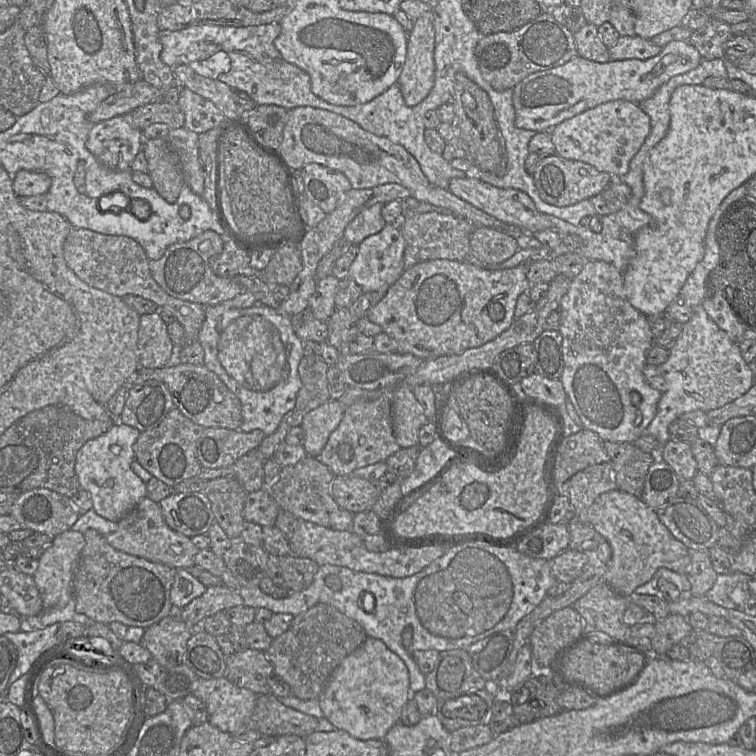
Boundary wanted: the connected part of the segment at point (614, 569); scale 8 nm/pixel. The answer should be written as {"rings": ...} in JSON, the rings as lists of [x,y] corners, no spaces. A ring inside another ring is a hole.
{"rings":[[[618,489],[598,496],[587,510],[587,522],[608,541],[612,557],[606,565],[603,581],[614,591],[626,597],[632,597],[636,588],[649,582],[660,568],[667,568],[681,575],[689,573],[691,551],[659,520],[656,510],[648,507],[639,497]]]}

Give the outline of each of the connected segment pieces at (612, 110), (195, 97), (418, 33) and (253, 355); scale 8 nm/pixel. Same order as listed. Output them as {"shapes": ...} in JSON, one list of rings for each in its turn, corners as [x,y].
{"shapes":[[[[612,100],[566,119],[550,130],[555,154],[566,159],[588,163],[599,171],[608,172],[613,178],[624,176],[630,167],[630,162],[640,150],[651,131],[651,119],[639,104],[627,100]]],[[[185,87],[177,90],[175,102],[185,117],[183,128],[197,134],[216,127],[220,127],[221,132],[230,123],[211,101]]],[[[428,11],[414,21],[413,29],[408,33],[406,60],[397,81],[404,101],[410,107],[421,103],[429,95],[435,84],[434,47],[433,12]]],[[[231,300],[224,301],[206,306],[205,320],[197,341],[204,350],[203,365],[215,373],[241,402],[242,423],[239,430],[250,432],[260,429],[266,436],[273,434],[283,416],[295,407],[296,397],[302,386],[298,366],[305,354],[305,343],[295,334],[290,317],[263,304],[257,303],[241,309],[233,307]]]]}

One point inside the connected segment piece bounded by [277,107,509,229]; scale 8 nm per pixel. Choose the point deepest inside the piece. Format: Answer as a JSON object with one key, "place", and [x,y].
{"place":[311,135]}

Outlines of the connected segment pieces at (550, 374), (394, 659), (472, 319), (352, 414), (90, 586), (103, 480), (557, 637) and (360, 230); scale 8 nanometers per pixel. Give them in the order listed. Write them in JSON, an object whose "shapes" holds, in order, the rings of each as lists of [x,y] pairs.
{"shapes":[[[[544,330],[533,342],[535,372],[550,379],[559,379],[564,369],[562,335],[559,331]]],[[[368,637],[335,669],[318,700],[325,718],[337,730],[367,741],[385,738],[388,731],[400,722],[410,697],[409,672],[405,663],[382,640]]],[[[449,259],[421,262],[403,272],[382,299],[367,311],[366,318],[378,324],[395,342],[396,352],[410,353],[423,360],[461,354],[493,340],[511,326],[517,299],[531,286],[527,268],[528,264],[520,264],[514,268],[489,270]]],[[[366,389],[366,390],[383,390],[382,395],[379,397],[372,399],[372,400],[358,400],[352,405],[345,408],[343,417],[336,427],[336,429],[330,434],[327,443],[321,453],[318,456],[318,459],[328,466],[328,468],[334,473],[335,476],[342,476],[342,475],[349,475],[353,472],[353,470],[366,467],[368,465],[375,464],[377,462],[385,461],[388,457],[398,452],[401,447],[398,445],[394,434],[393,434],[393,427],[392,427],[392,406],[391,406],[391,389]]],[[[94,529],[86,530],[83,535],[85,545],[73,576],[77,613],[86,615],[94,622],[120,622],[147,629],[175,612],[170,590],[177,569],[119,551]]],[[[117,421],[99,437],[88,440],[77,452],[75,473],[80,488],[90,493],[96,513],[109,521],[118,522],[147,495],[146,483],[131,468],[135,460],[133,445],[140,433]]],[[[573,607],[557,610],[531,633],[532,676],[552,675],[550,664],[556,653],[584,631],[584,622]]],[[[375,204],[361,211],[345,228],[343,238],[358,246],[366,237],[380,232],[387,224],[381,211],[384,204]]]]}

